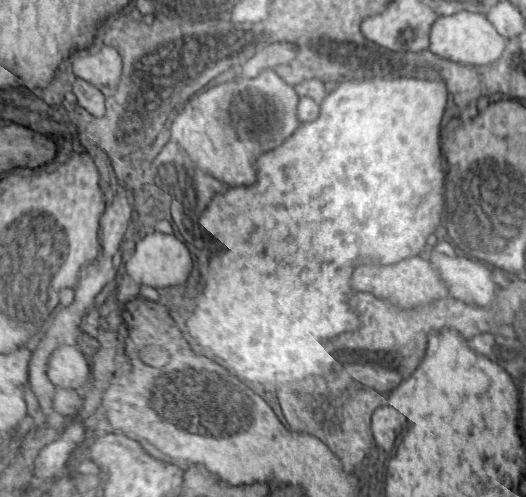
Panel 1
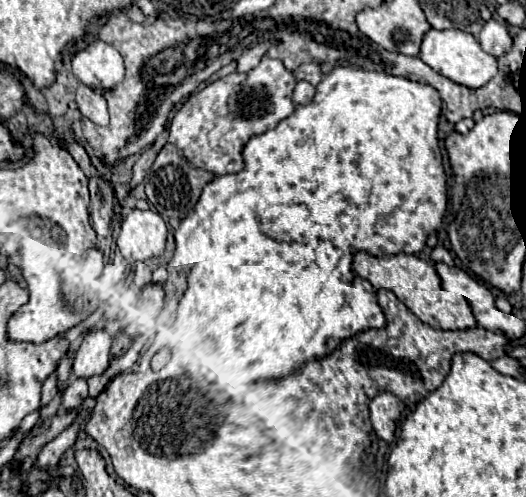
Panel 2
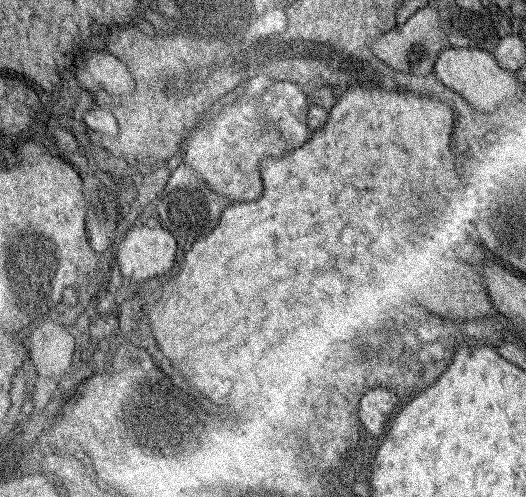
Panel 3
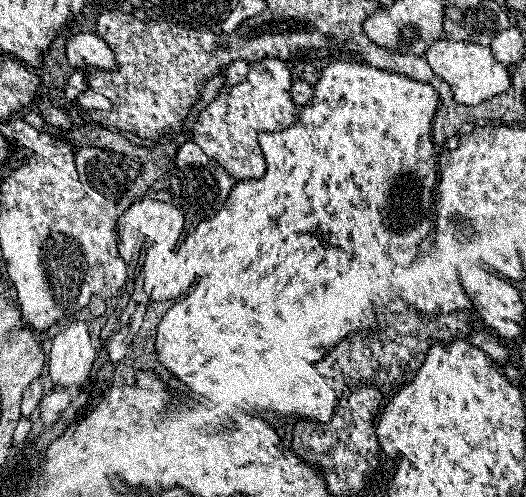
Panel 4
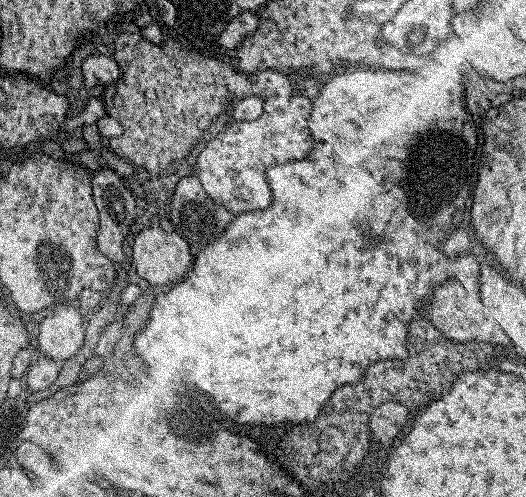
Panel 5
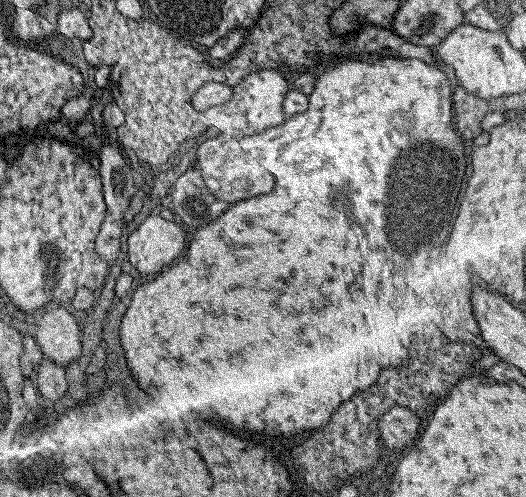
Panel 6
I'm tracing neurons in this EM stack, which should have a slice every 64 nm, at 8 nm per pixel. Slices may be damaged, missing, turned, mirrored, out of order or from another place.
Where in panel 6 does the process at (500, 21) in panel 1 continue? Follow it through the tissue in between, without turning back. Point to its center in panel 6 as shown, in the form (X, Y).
(522, 32)

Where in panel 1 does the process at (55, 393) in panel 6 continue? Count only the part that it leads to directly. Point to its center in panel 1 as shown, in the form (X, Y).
(68, 402)

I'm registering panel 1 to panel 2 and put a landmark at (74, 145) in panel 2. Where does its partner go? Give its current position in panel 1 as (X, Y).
(96, 151)

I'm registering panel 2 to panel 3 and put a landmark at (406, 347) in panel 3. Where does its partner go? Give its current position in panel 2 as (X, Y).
(404, 353)

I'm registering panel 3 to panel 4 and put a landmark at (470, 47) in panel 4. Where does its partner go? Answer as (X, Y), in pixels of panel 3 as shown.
(476, 54)

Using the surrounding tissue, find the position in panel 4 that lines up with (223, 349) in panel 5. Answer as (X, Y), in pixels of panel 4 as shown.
(210, 366)

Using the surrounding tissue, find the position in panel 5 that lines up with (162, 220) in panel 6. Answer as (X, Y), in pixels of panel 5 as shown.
(166, 231)

